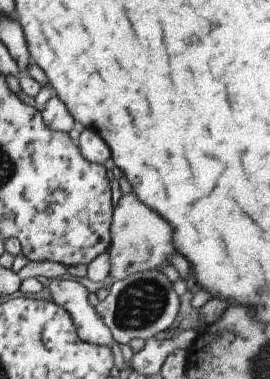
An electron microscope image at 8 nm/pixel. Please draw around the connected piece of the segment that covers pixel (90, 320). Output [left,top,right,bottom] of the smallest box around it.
[50,276,113,346]

